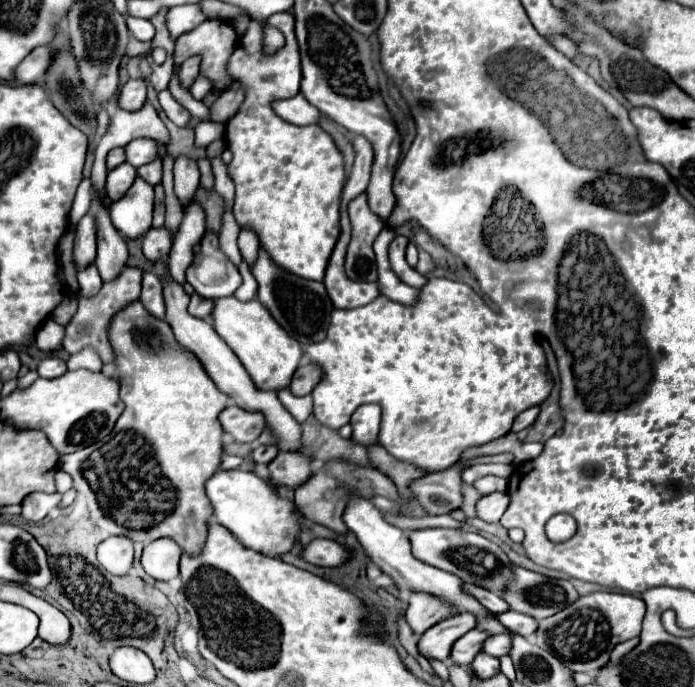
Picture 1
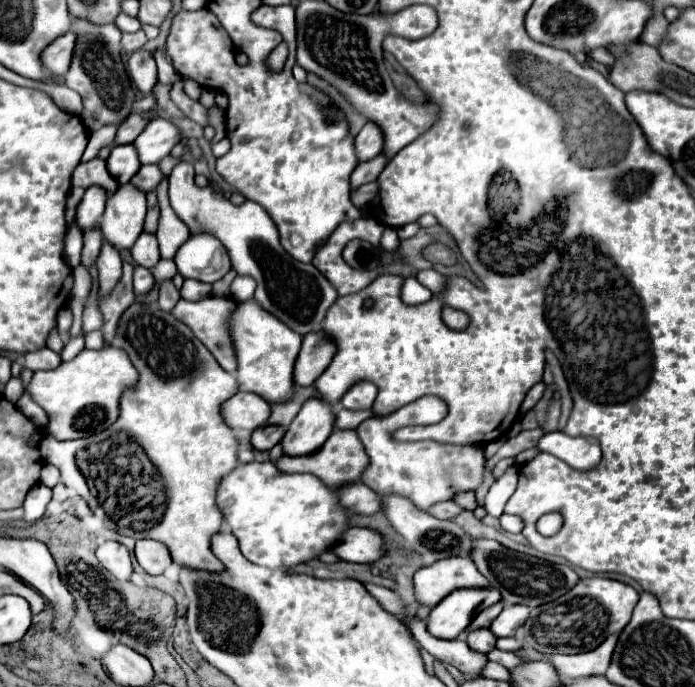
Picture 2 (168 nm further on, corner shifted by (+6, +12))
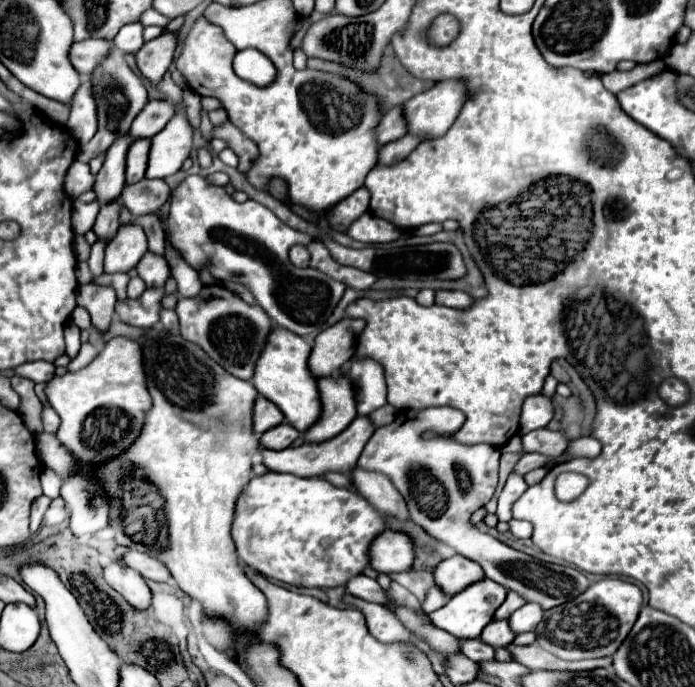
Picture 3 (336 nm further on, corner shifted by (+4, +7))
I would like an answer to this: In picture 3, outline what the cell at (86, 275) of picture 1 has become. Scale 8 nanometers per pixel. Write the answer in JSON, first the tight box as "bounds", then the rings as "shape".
{"bounds":[92,201,120,241],"shape":[[[112,201],[112,203],[106,203],[106,205],[100,207],[100,213],[98,213],[94,229],[92,229],[100,241],[114,239],[118,227],[120,227],[118,211],[120,211],[120,203],[118,201]]]}

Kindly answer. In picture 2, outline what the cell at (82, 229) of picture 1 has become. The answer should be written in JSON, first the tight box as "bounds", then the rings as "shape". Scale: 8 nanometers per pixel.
{"bounds":[76,186,108,230],"shape":[[[90,186],[86,190],[86,194],[76,210],[76,222],[80,224],[82,230],[98,226],[98,220],[106,208],[106,200],[108,200],[108,194],[102,186]]]}

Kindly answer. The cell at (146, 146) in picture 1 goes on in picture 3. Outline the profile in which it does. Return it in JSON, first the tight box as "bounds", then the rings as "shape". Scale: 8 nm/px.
{"bounds":[148,103,192,179],"shape":[[[180,103],[180,113],[174,115],[168,125],[156,133],[150,141],[148,157],[148,179],[164,179],[176,173],[192,149],[192,127],[186,119],[185,106]]]}

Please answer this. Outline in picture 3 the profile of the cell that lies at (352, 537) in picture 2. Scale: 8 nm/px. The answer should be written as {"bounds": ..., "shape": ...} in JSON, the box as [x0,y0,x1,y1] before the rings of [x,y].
{"bounds":[368,529,414,573],"shape":[[[386,529],[378,537],[374,537],[374,543],[370,543],[368,549],[370,567],[378,573],[400,573],[408,571],[414,561],[414,545],[408,535],[400,531]]]}

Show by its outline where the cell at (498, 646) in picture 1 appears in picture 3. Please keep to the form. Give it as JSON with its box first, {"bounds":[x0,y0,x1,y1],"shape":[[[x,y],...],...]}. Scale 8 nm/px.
{"bounds":[510,603,542,635],"shape":[[[526,603],[522,609],[514,611],[510,615],[510,629],[514,629],[516,635],[520,633],[526,633],[526,631],[532,631],[540,621],[542,621],[542,607],[536,605],[536,603]]]}

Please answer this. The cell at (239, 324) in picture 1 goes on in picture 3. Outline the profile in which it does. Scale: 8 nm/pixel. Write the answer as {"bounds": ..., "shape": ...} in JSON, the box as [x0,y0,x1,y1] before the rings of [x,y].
{"bounds":[250,327,320,433],"shape":[[[272,327],[262,347],[262,357],[258,357],[258,365],[254,367],[254,377],[250,379],[252,385],[258,389],[258,393],[268,401],[272,401],[284,413],[284,419],[290,425],[294,425],[300,433],[306,431],[316,421],[316,417],[320,417],[316,379],[308,371],[310,349],[312,345],[302,337],[298,337],[296,333]]]}

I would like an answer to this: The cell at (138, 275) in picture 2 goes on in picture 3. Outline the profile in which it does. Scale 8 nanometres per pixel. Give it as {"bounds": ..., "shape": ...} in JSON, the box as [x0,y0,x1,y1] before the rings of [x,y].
{"bounds":[128,277,146,299],"shape":[[[132,277],[130,283],[128,283],[128,297],[130,299],[136,299],[136,297],[142,295],[144,289],[146,289],[146,283],[140,277]]]}

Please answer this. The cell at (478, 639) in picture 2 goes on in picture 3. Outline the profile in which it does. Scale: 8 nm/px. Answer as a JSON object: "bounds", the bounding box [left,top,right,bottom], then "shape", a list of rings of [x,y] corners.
{"bounds":[480,621,516,647],"shape":[[[492,621],[486,625],[486,629],[480,635],[480,641],[486,641],[490,647],[506,647],[512,643],[516,635],[510,631],[508,621]]]}

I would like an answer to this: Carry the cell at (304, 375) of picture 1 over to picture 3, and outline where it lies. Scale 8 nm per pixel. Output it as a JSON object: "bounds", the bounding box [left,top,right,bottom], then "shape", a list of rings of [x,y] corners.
{"bounds":[308,319,364,377],"shape":[[[342,319],[336,325],[324,329],[312,345],[308,359],[310,373],[314,377],[336,375],[336,371],[354,355],[356,337],[364,329],[364,325],[364,319]]]}

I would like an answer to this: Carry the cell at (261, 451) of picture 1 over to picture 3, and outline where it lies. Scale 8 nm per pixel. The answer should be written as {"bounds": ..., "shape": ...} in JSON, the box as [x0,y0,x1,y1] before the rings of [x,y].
{"bounds":[260,423,300,449],"shape":[[[282,423],[270,431],[266,431],[262,437],[260,437],[260,445],[264,449],[286,449],[292,445],[292,441],[298,437],[300,433],[288,425],[288,423]]]}

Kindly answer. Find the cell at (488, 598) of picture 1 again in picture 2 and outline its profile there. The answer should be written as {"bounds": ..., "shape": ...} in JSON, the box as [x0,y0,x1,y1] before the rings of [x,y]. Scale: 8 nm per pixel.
{"bounds":[414,556,488,608],"shape":[[[452,556],[424,566],[414,574],[416,598],[420,604],[434,608],[444,596],[458,588],[486,588],[488,580],[478,572],[470,558]]]}

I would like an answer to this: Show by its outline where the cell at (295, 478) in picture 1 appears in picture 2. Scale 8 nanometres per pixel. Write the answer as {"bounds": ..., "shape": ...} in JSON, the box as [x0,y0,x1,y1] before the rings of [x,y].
{"bounds":[282,398,334,456],"shape":[[[308,398],[282,438],[284,454],[304,456],[316,452],[334,430],[334,408],[326,400]]]}

